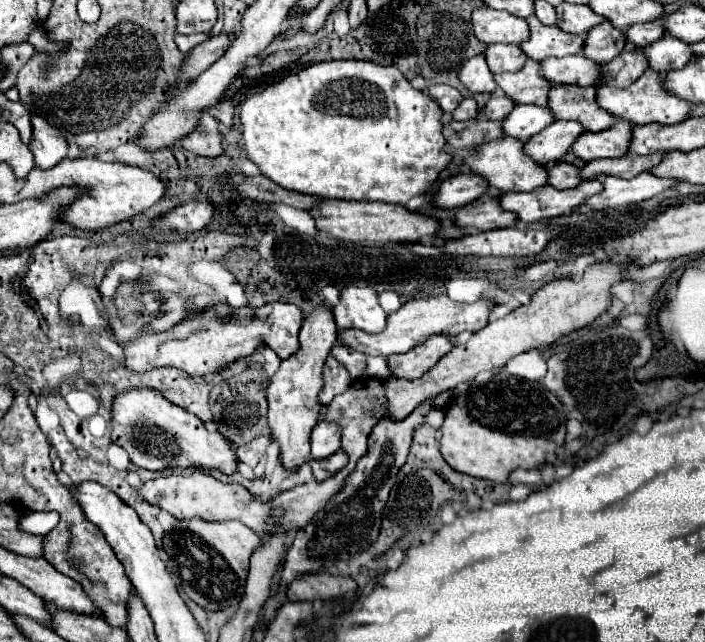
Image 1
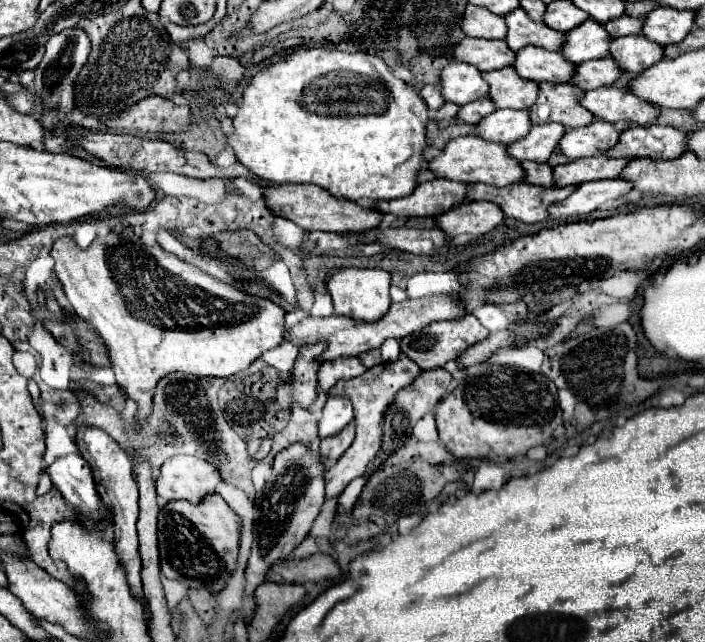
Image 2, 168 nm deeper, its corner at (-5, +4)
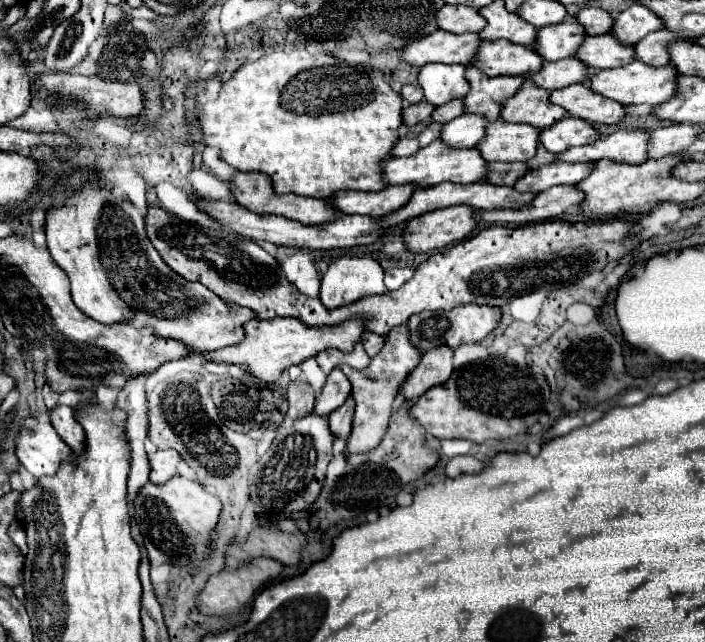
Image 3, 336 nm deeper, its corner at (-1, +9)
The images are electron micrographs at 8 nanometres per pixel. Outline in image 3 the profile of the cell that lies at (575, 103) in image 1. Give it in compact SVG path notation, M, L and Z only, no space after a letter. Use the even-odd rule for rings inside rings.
M524 80L522 88L510 98L502 102L502 120L504 122L524 122L534 128L548 128L566 116L566 110L550 104L548 90L536 88L530 80Z

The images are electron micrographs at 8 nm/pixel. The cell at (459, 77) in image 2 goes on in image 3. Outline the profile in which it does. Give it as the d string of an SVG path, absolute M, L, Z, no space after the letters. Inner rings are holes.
M426 64L418 72L418 84L422 86L424 100L432 106L442 106L454 98L464 98L470 84L464 80L464 66L450 64Z

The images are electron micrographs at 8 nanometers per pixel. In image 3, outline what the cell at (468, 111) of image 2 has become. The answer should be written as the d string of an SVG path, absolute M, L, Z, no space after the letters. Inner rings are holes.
M450 100L448 104L438 106L438 108L432 112L430 118L432 118L432 122L446 124L446 122L450 122L450 120L462 116L462 112L464 112L464 104L462 104L462 100Z

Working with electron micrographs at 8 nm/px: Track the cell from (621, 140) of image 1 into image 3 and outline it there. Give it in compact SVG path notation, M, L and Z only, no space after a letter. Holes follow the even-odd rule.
M564 116L562 120L558 120L556 124L552 124L550 128L544 128L540 132L540 144L548 150L548 152L564 152L572 146L586 146L586 144L594 144L598 140L598 132L592 128L590 122L580 120L580 118L572 118L572 116Z

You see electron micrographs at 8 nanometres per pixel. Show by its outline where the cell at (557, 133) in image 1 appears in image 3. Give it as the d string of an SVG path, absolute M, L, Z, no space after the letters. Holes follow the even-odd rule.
M490 122L486 128L486 140L478 144L482 158L486 162L528 162L538 148L540 130L530 124L510 124L510 122Z

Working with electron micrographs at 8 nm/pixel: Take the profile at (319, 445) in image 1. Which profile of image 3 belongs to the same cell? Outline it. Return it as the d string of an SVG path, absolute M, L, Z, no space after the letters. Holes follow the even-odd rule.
M334 368L328 374L328 380L326 380L324 388L316 396L314 412L318 416L328 416L336 408L340 408L348 396L350 396L350 382L346 380L346 376L342 374L340 368Z

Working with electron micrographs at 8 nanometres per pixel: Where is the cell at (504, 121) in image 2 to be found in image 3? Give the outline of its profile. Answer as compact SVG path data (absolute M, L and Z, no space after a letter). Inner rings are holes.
M462 114L442 126L442 142L450 148L474 148L486 130L486 118L478 114Z

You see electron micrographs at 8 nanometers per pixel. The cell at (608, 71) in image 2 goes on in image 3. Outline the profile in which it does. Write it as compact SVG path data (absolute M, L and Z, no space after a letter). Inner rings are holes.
M566 58L556 62L544 62L542 72L534 72L534 76L526 76L526 78L532 80L538 88L550 92L582 82L584 78L588 78L588 68L576 58Z

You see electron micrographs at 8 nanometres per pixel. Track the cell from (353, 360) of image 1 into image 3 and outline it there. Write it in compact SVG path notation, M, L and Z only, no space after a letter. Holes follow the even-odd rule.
M364 332L364 334L362 334L362 344L364 344L368 356L372 358L372 356L376 356L376 352L382 348L384 338L378 336L378 334L372 334L372 332Z

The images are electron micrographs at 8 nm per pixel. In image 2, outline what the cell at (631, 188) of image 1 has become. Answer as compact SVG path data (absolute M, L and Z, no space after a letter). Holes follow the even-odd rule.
M602 179L602 181L590 181L582 183L568 199L556 203L550 207L552 219L570 219L570 217L584 217L596 211L602 203L620 199L628 195L634 189L632 181L626 179Z

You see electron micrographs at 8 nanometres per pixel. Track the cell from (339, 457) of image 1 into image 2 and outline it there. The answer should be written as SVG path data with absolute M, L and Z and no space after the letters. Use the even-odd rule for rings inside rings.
M350 423L346 429L342 429L342 433L338 433L336 437L322 439L318 455L322 461L334 463L352 445L352 441L354 441L354 423Z

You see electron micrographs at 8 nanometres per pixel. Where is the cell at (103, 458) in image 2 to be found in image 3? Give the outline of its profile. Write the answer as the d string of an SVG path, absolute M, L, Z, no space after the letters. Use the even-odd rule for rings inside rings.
M54 406L50 410L50 422L52 422L54 430L60 434L60 438L74 452L82 452L84 430L78 426L78 422L74 418L74 408L70 408L70 406Z

